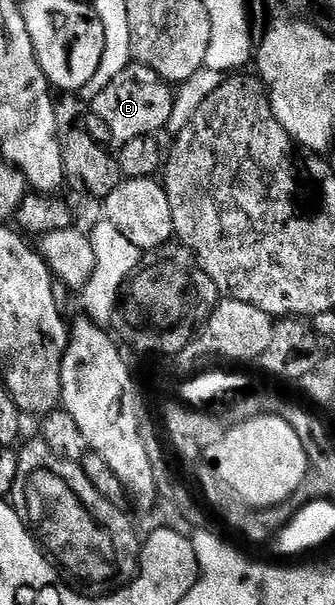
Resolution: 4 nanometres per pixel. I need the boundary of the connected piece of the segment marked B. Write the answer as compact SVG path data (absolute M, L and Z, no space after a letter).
M131 62L118 76L113 77L108 85L92 102L92 108L98 119L110 130L115 144L121 145L135 137L157 136L170 123L174 115L174 95L171 84L164 82L152 69L142 63Z

